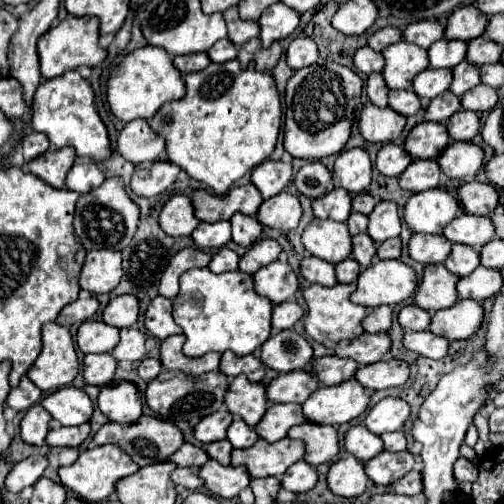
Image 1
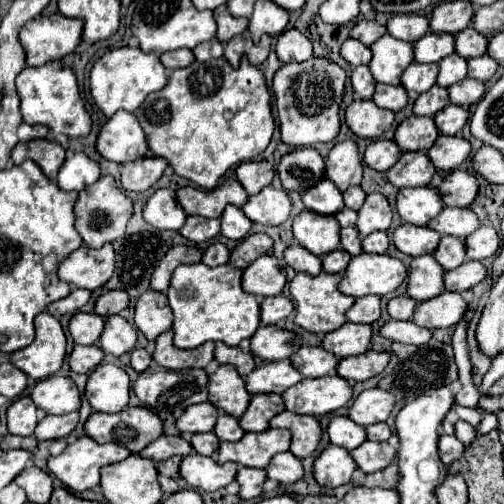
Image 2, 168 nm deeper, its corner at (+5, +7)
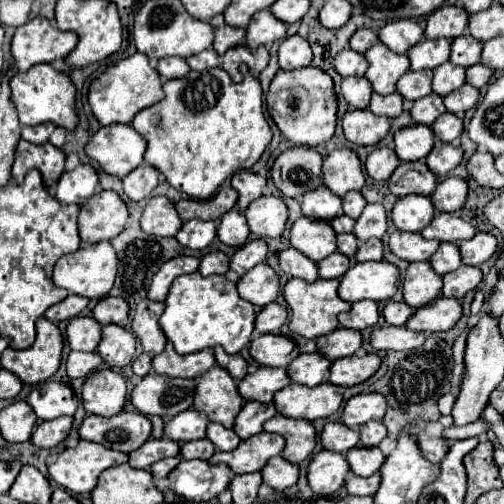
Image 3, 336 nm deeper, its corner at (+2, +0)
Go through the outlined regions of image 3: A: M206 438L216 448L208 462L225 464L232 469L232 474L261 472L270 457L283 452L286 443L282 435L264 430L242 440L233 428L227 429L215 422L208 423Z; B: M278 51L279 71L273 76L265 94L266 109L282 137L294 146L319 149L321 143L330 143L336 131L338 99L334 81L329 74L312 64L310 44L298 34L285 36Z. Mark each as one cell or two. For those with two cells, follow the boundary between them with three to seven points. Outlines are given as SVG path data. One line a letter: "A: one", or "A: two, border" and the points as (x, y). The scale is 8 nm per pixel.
A: two, border (242, 440), (232, 450), (216, 450)
B: two, border (312, 64), (292, 69), (279, 68)

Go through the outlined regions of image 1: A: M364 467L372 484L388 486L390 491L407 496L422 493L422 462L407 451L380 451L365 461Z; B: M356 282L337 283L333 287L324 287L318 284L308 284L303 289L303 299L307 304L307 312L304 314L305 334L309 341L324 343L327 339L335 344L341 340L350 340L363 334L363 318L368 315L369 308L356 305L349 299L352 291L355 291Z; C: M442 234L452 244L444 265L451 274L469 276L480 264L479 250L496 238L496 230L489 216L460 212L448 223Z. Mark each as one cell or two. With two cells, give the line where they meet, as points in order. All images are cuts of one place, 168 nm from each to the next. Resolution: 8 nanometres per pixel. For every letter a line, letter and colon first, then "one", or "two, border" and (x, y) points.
A: two, border (417, 459), (407, 472), (387, 485)
B: one
C: two, border (452, 244), (468, 244), (478, 251)

